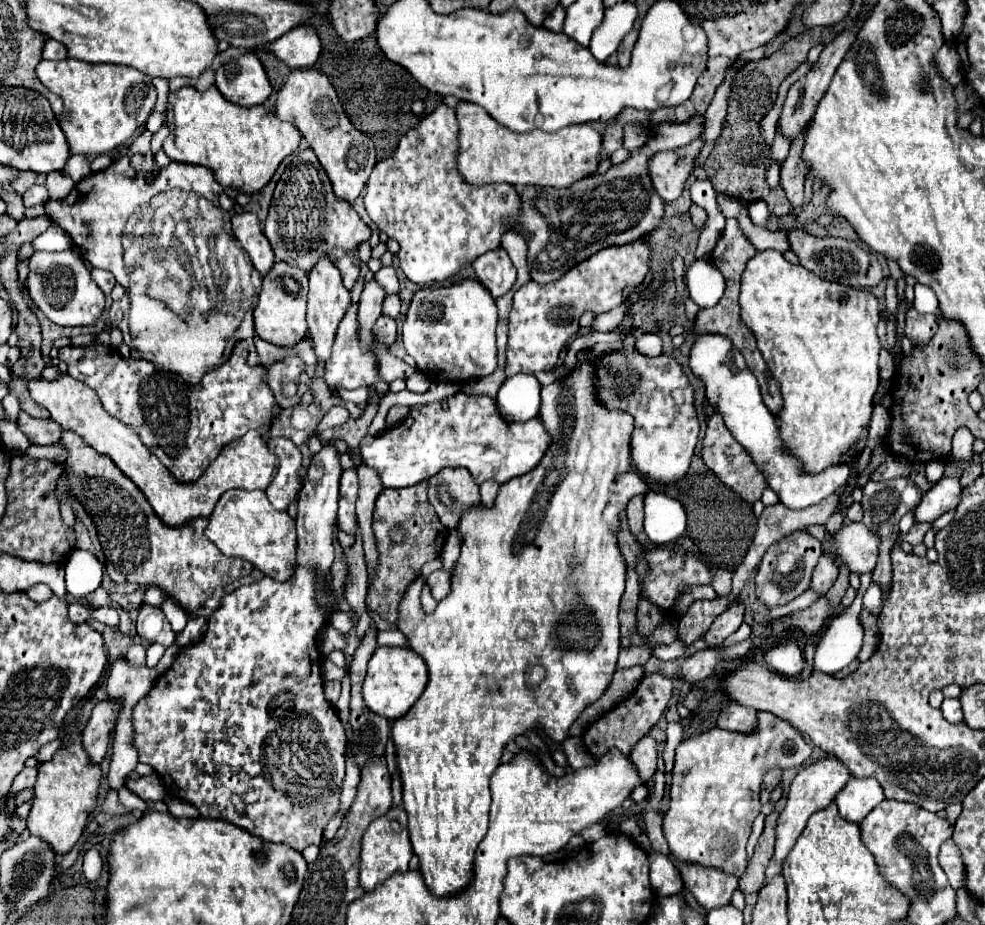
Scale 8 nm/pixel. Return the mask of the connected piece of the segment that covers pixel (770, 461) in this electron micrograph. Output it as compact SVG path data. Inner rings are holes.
M703 333L703 337L695 339L689 353L689 369L695 377L703 381L709 405L717 413L721 413L725 427L731 431L735 441L751 453L755 465L759 465L765 473L769 487L777 493L779 503L783 503L787 509L805 509L817 505L819 501L835 493L839 485L847 483L851 473L847 465L831 465L817 475L801 473L801 465L797 465L797 461L793 461L793 457L785 453L785 445L781 445L777 419L765 407L757 379L753 377L753 373L749 373L741 351L727 337L721 337L719 333Z

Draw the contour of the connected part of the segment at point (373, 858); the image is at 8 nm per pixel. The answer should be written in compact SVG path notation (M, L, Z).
M395 807L389 813L381 815L369 825L361 841L361 861L359 861L359 881L365 891L371 891L373 885L383 883L393 873L405 873L409 859L413 857L409 833L407 833L407 813L403 807Z

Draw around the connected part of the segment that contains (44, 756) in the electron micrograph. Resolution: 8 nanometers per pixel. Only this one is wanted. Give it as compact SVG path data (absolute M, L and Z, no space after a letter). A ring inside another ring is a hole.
M55 739L55 741L51 741L51 743L47 743L47 745L43 745L39 751L37 751L37 755L35 755L35 759L37 759L37 763L45 763L45 761L49 761L51 757L53 757L53 753L59 749L59 739Z

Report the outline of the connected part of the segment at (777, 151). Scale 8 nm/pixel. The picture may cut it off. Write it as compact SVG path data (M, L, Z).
M777 125L775 141L773 141L773 157L775 157L775 161L783 161L787 157L787 153L789 153L789 147L791 147L791 139L787 139L785 135L781 135L779 125Z

